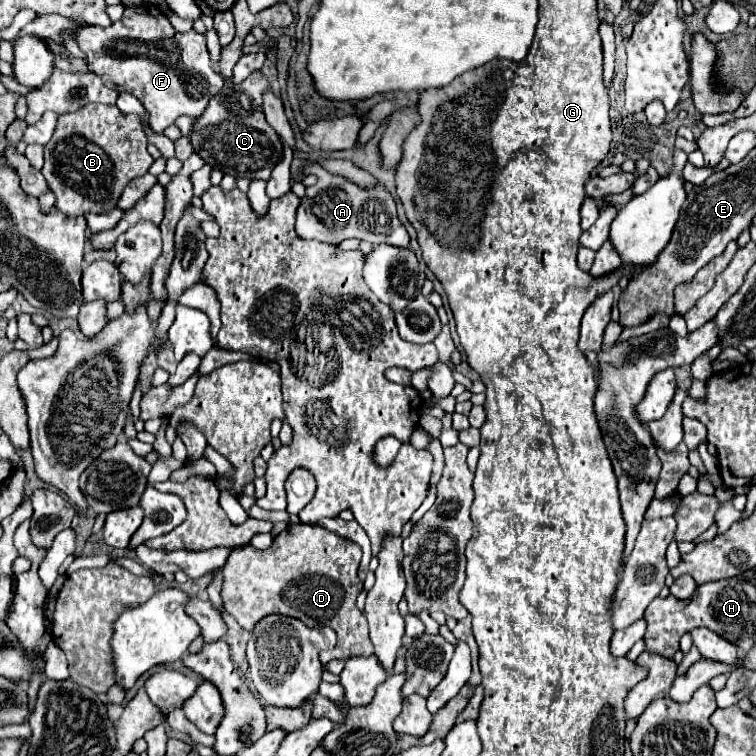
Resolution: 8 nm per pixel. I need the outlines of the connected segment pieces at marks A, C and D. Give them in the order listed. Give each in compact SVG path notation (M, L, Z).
M313 166L311 172L317 176L317 184L307 188L297 210L295 228L301 238L313 238L325 244L341 244L345 238L357 238L371 244L409 246L409 234L397 218L395 200L381 184L361 188L349 178L331 174L321 166Z
M253 72L241 84L225 84L225 88L209 100L203 114L195 118L189 140L205 164L235 178L269 180L273 166L281 158L281 140L263 116L261 94L267 84L261 72Z
M289 524L275 536L271 548L255 550L247 544L229 554L223 568L223 606L247 632L269 614L299 618L309 628L333 628L337 646L319 658L321 664L351 656L371 656L367 620L355 606L355 598L363 590L363 582L357 576L359 560L361 548L349 538L317 524Z

